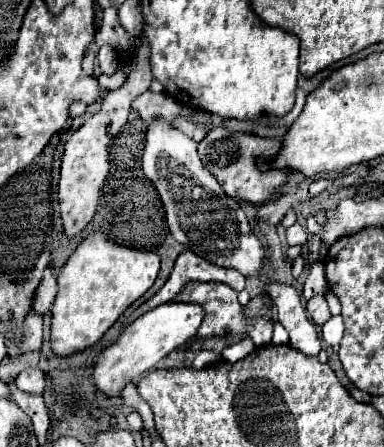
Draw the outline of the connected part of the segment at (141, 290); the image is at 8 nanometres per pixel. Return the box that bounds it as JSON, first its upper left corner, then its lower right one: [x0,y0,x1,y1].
[50,233,160,359]

